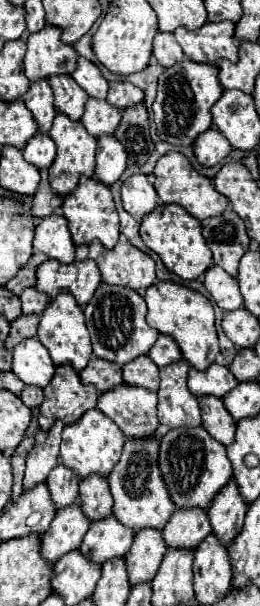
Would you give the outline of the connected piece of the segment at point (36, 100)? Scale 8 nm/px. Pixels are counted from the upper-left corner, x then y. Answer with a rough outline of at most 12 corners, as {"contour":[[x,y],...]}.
{"contour":[[48,81],[32,83],[22,101],[38,133],[48,133],[56,109]]}

